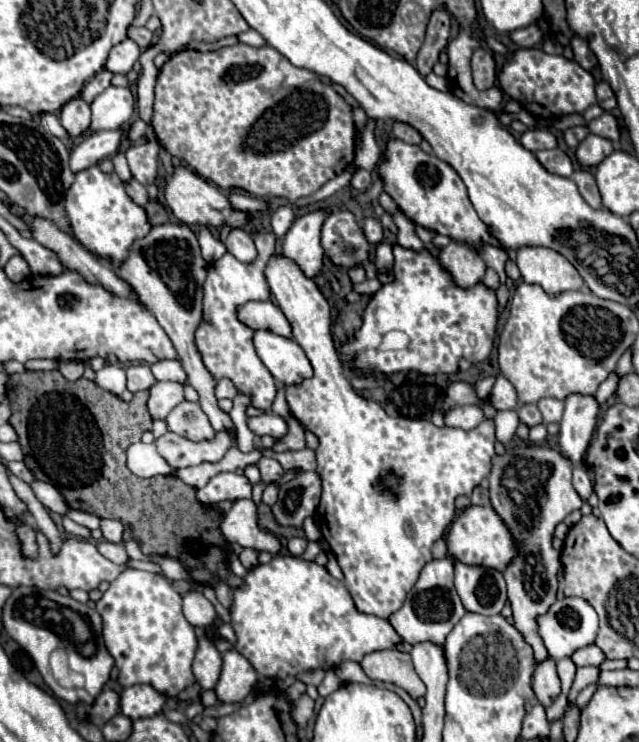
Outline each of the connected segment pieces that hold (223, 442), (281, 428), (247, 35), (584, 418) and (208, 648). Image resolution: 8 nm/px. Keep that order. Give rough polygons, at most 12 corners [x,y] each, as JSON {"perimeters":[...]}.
{"perimeters":[[[233,429],[209,441],[165,433],[157,451],[173,469],[219,461],[235,445]],[[265,413],[249,419],[255,435],[281,439],[289,427],[283,417]],[[255,29],[239,33],[237,39],[253,45],[265,45],[263,39]],[[567,397],[559,451],[581,463],[599,421],[595,397]],[[203,635],[193,659],[201,689],[213,689],[221,675],[221,653]]]}

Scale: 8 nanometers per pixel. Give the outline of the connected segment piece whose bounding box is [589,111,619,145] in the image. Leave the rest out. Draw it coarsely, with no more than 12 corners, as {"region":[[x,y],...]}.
{"region":[[611,113],[589,121],[589,131],[619,143],[619,127]]}

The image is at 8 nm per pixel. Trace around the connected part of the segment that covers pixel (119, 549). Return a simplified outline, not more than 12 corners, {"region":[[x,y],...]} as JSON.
{"region":[[103,541],[99,553],[117,565],[127,563],[123,543]]}

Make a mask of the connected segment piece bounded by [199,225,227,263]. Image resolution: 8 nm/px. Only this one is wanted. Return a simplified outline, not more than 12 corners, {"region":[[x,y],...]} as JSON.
{"region":[[201,225],[199,245],[207,263],[219,259],[227,249],[207,225]]}

